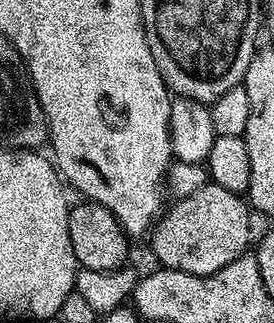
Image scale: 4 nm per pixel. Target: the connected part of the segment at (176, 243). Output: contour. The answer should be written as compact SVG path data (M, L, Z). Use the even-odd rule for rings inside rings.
M207 181L204 189L192 193L192 197L177 200L173 205L175 207L169 206L153 224L149 236L150 247L165 270L211 275L247 254L252 211L239 192Z

